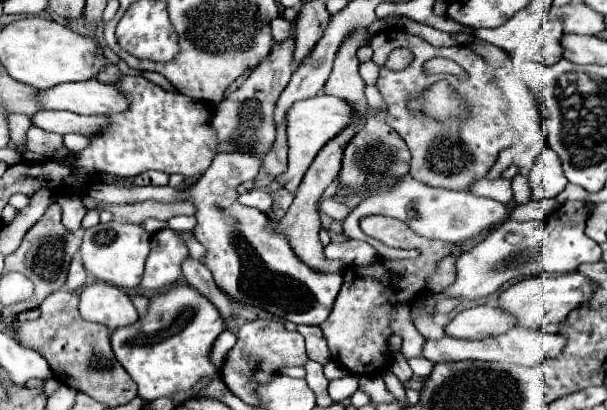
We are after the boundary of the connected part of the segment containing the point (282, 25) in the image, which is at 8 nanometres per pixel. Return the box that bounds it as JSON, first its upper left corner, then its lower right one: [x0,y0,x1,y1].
[271,17,293,41]

